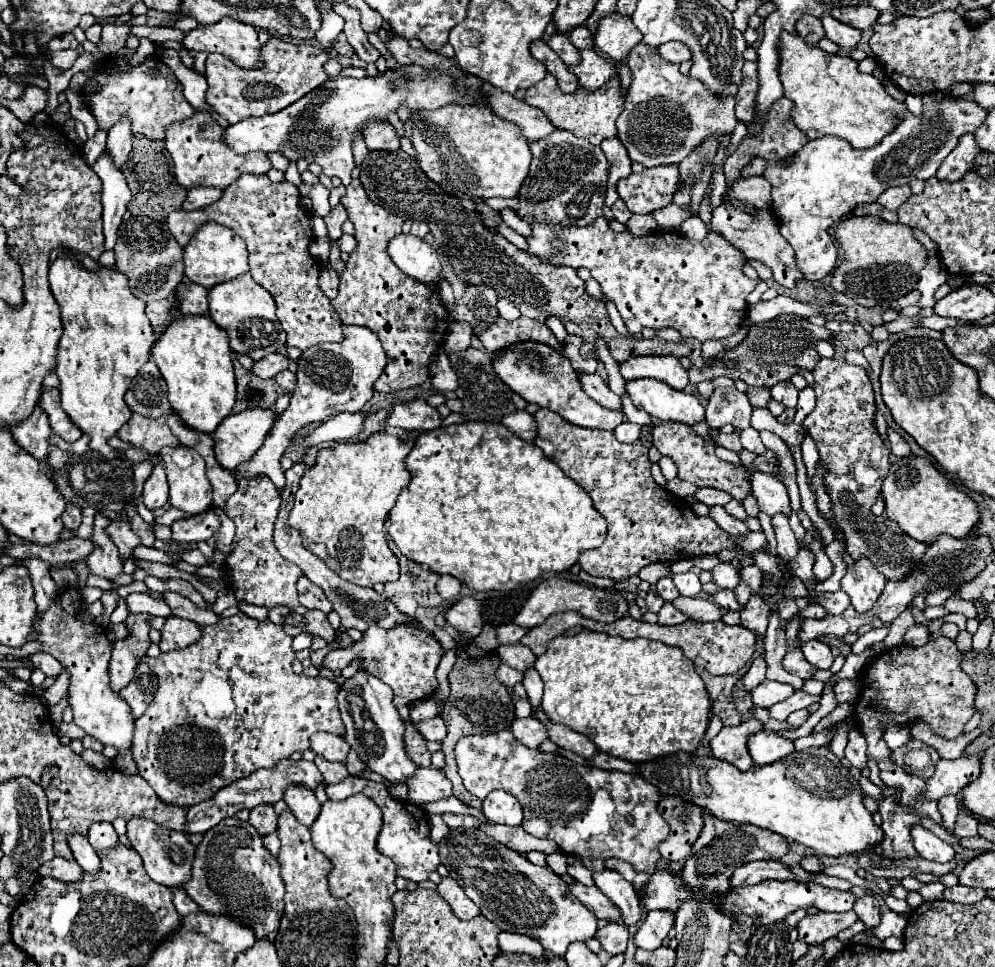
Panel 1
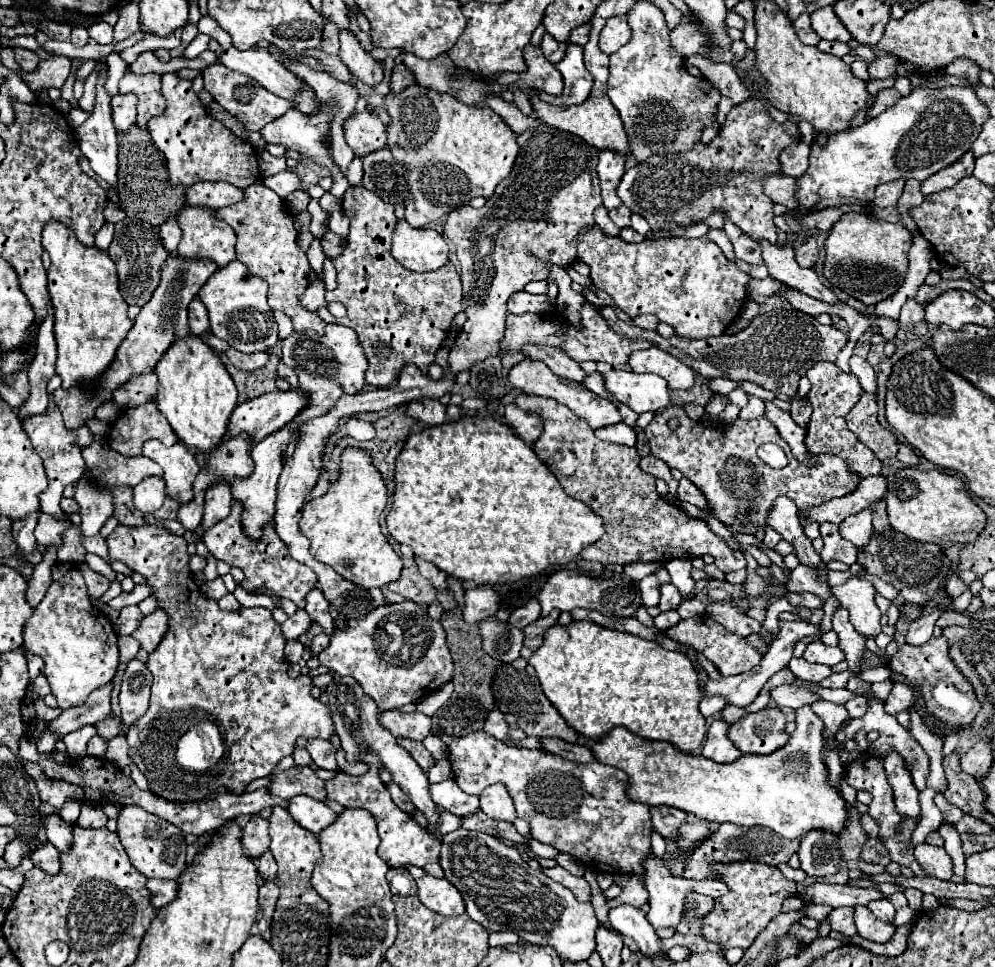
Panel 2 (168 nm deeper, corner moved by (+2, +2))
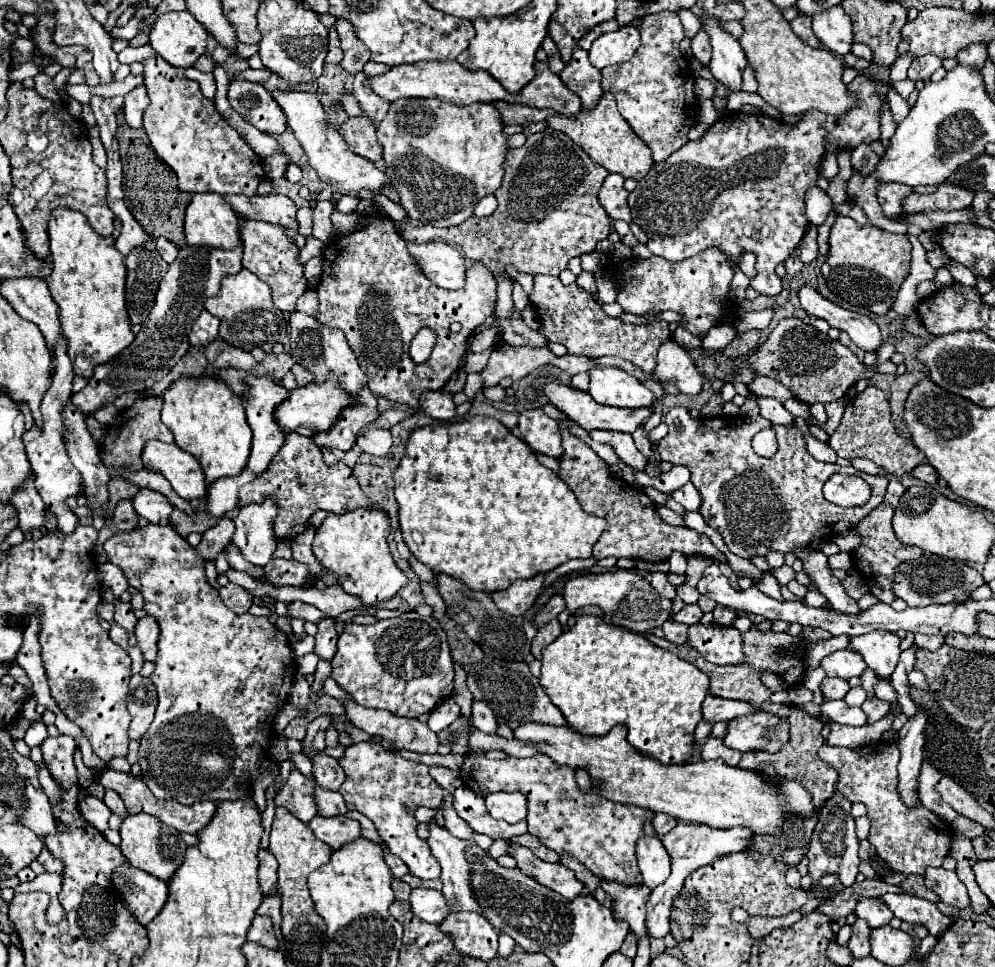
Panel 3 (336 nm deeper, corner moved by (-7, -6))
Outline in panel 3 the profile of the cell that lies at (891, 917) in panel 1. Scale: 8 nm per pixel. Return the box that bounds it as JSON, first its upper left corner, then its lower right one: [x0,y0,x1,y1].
[855,897,893,929]

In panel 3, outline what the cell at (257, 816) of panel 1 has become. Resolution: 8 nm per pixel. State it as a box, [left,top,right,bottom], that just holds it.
[259,851,277,897]

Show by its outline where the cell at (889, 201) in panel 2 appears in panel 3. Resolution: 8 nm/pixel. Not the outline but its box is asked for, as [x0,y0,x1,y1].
[877,183,913,217]

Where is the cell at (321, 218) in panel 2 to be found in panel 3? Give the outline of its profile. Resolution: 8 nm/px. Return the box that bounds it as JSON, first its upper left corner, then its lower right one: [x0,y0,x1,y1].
[298,236,325,264]

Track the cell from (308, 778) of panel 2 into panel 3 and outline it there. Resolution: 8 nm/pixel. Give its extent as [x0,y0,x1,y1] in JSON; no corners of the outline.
[315,787,347,817]

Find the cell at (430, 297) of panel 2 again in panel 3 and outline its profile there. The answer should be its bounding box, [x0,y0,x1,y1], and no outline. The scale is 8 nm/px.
[317,213,495,409]

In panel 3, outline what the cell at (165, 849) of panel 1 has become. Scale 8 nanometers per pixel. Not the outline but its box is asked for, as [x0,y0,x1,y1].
[119,813,187,881]

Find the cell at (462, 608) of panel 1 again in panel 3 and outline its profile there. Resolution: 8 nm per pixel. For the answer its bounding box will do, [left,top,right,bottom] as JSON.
[493,575,545,615]

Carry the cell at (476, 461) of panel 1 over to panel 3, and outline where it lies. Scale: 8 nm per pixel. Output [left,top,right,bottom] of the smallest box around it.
[393,415,607,593]

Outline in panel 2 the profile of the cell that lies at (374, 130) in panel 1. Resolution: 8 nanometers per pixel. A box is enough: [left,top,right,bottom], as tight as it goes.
[344,111,388,157]

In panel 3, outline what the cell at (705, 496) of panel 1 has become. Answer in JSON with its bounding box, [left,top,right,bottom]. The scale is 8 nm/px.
[671,483,701,511]

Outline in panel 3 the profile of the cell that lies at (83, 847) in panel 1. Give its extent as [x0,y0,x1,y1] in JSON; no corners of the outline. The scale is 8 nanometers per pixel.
[21,783,57,839]

